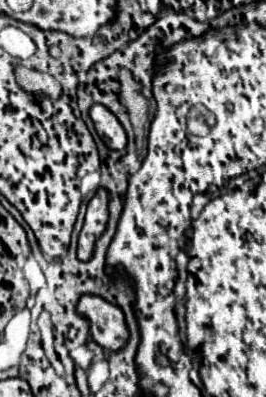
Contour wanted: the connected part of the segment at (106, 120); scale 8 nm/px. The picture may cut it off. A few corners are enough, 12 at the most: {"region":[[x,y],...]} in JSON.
{"region":[[105,105],[89,115],[97,135],[109,149],[123,149],[127,133]]}

